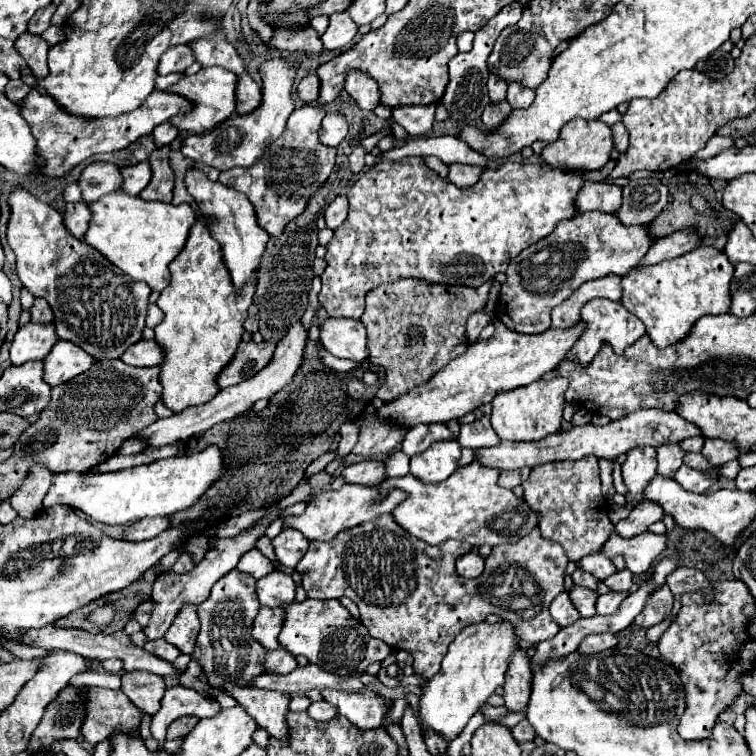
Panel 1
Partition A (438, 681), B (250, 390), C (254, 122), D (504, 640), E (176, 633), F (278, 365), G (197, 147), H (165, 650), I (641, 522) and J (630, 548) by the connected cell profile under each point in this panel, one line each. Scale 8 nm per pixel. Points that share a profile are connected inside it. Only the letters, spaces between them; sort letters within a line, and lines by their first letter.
A D
B F
C G
E
H
I
J

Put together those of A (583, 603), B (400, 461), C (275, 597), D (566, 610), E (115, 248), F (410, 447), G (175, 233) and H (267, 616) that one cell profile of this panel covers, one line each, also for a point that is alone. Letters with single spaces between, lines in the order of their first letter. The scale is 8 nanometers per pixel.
A
B
C
D
E G
F
H

